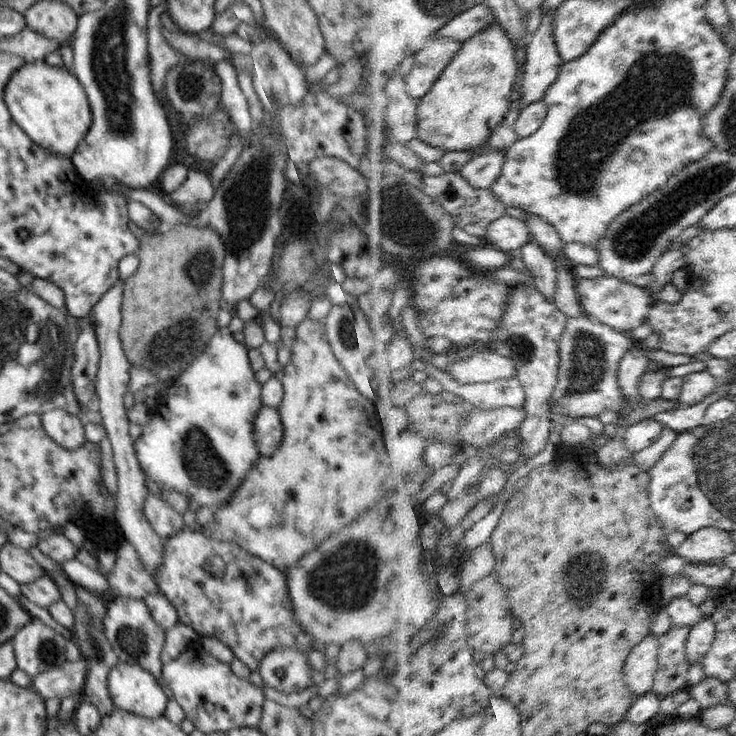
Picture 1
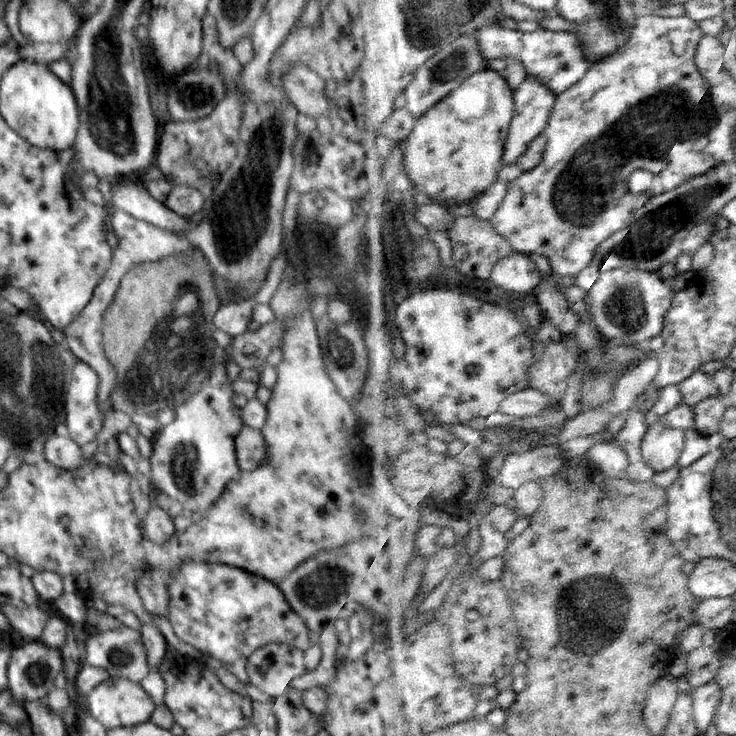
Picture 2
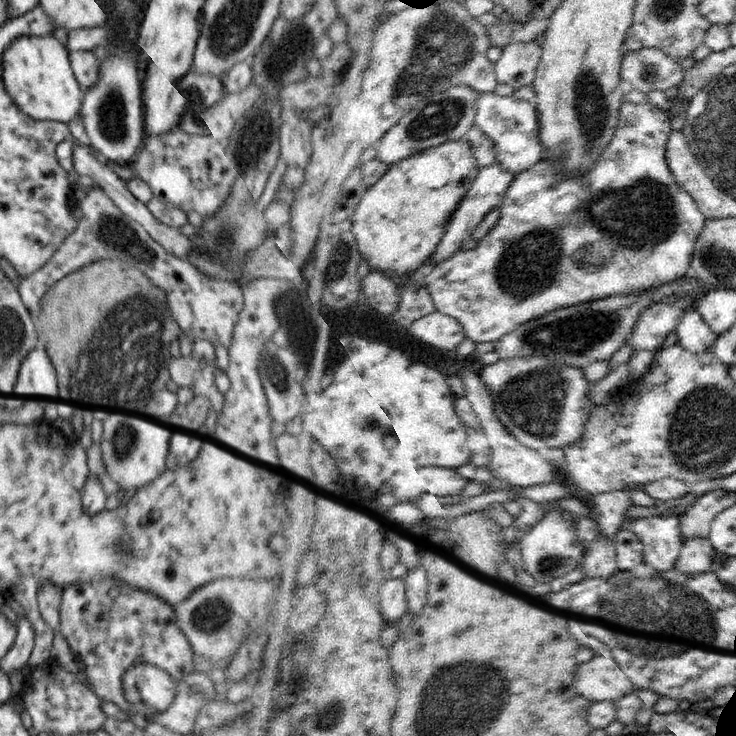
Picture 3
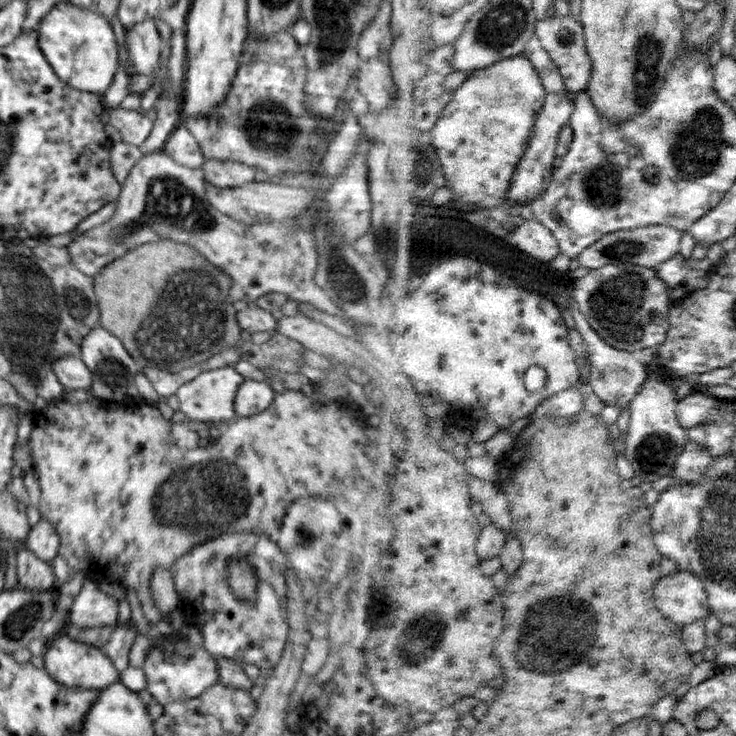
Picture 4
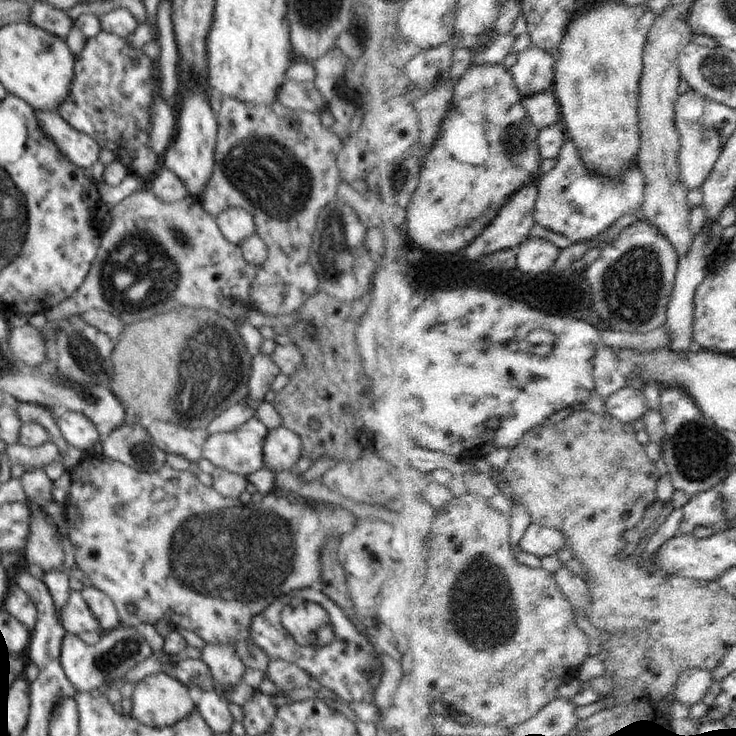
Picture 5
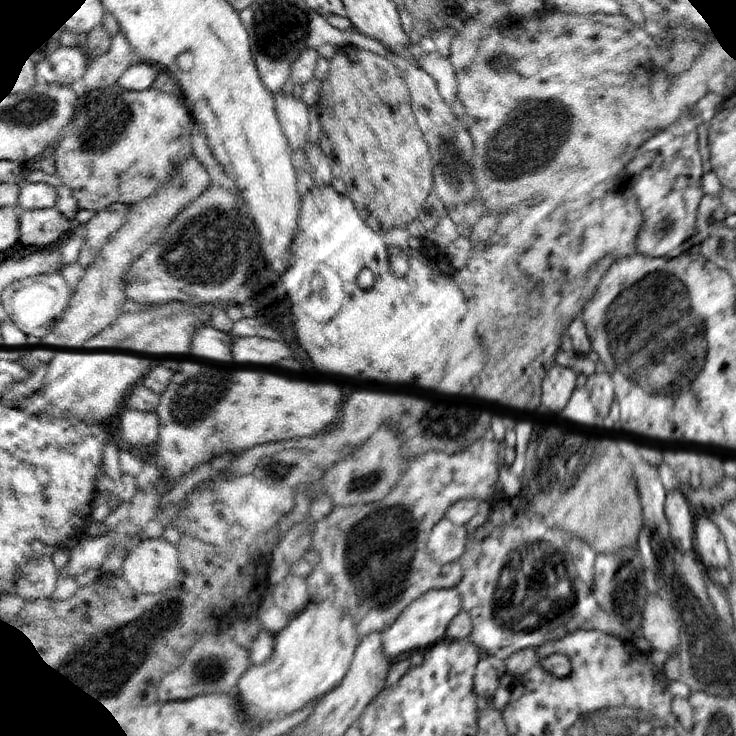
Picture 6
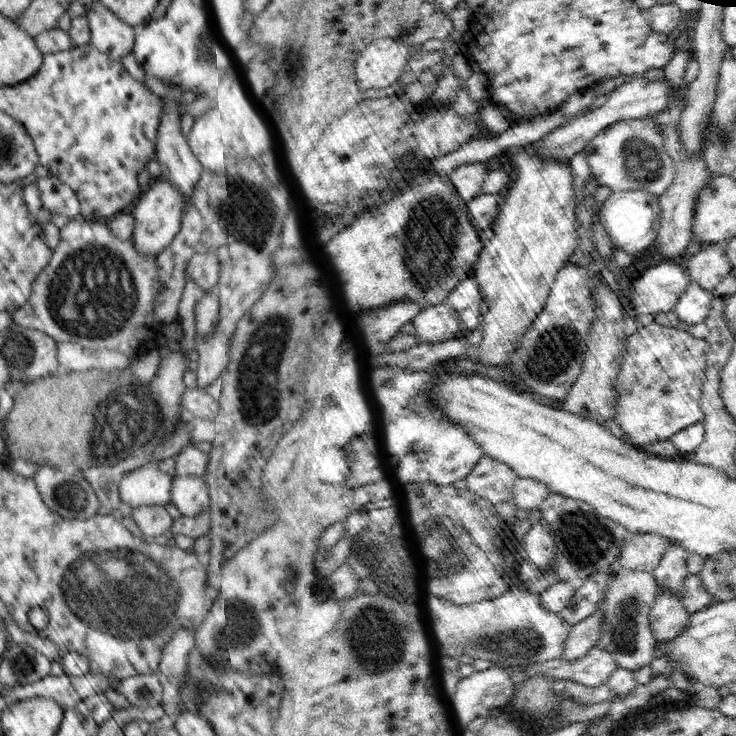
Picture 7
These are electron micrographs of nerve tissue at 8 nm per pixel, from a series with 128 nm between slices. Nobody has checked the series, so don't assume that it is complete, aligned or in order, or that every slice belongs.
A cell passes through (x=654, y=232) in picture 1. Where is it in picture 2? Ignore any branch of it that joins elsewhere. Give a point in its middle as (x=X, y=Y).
(x=654, y=236)

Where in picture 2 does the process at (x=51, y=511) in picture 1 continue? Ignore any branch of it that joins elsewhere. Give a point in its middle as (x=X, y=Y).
(x=312, y=494)

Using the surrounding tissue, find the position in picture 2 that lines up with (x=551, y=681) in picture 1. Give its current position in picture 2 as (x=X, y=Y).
(x=555, y=710)

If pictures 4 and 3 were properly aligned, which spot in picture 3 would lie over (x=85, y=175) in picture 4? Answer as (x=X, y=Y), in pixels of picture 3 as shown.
(x=38, y=193)

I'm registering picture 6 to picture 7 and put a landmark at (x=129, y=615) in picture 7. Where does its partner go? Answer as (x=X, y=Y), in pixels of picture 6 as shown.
(x=666, y=307)

